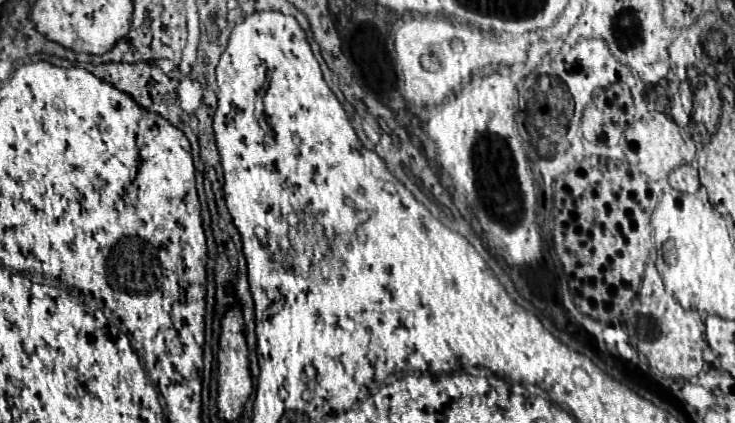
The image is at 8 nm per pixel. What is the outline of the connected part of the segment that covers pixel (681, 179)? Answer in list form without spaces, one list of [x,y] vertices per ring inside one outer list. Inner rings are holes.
[[[681,165],[669,175],[669,183],[673,189],[677,189],[681,193],[697,193],[697,189],[699,189],[697,169],[693,165]]]

